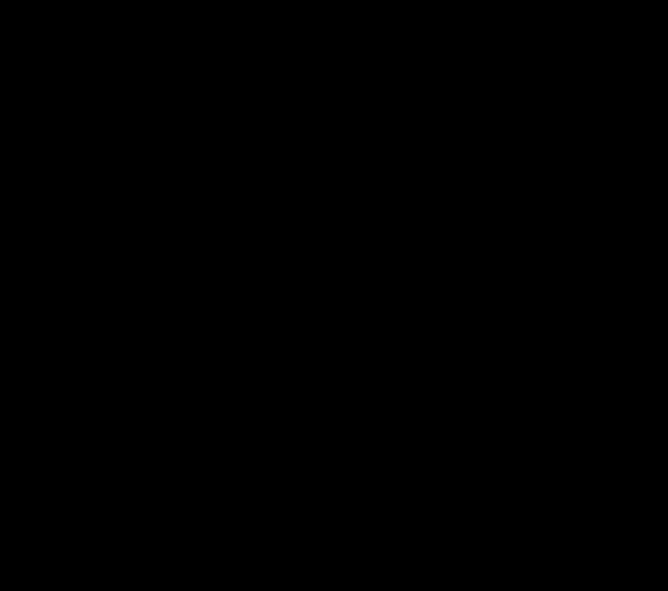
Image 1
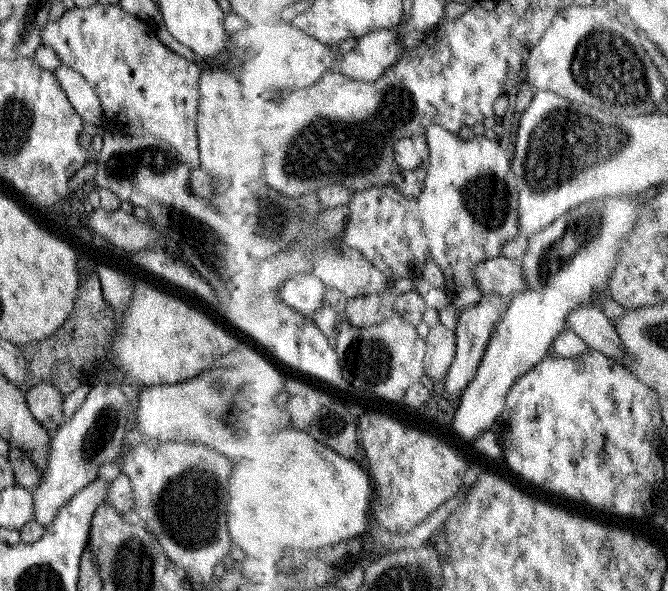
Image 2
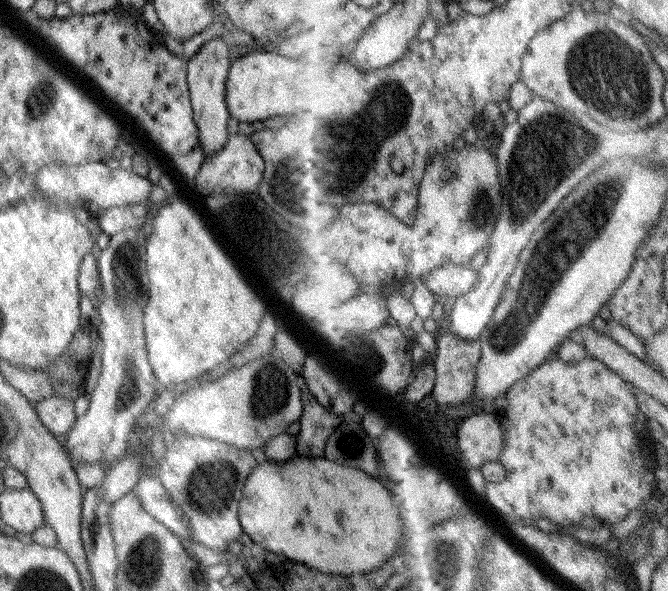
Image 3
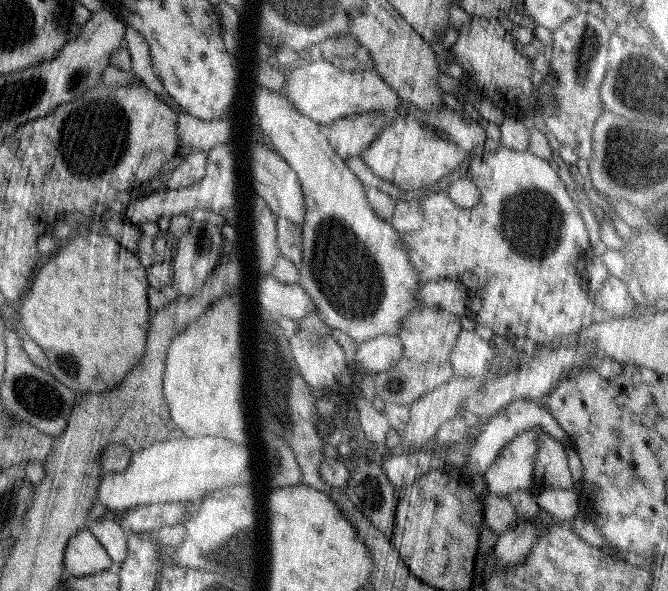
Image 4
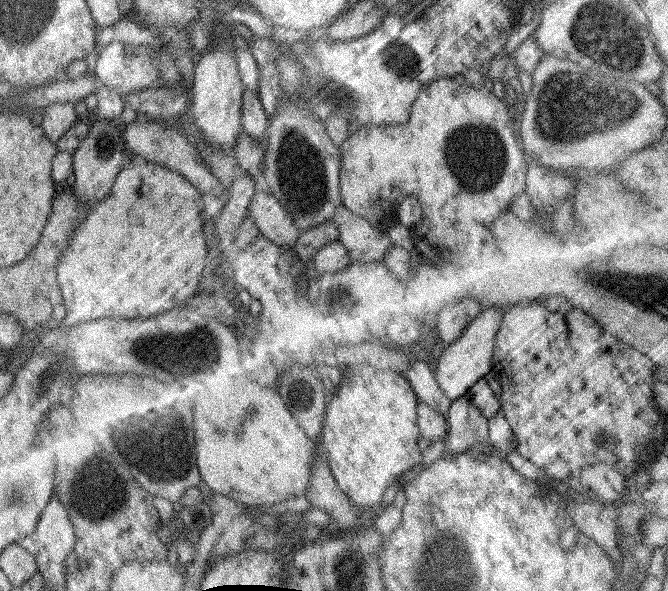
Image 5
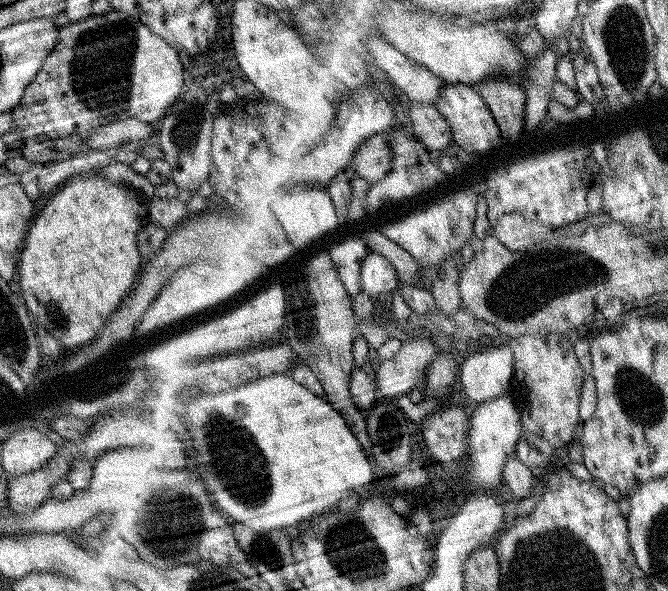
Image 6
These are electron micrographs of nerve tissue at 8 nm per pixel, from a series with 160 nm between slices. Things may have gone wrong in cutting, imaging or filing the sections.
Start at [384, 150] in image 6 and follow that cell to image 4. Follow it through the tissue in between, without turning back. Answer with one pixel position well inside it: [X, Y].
[271, 178]

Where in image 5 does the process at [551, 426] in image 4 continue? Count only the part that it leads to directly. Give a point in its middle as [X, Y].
[451, 322]

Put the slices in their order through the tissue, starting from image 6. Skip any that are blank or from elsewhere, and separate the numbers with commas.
6, 4, 5, 2, 3

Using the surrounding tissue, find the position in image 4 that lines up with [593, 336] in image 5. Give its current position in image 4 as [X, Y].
[661, 394]

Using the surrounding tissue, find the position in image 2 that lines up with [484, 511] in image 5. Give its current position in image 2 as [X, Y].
[524, 527]

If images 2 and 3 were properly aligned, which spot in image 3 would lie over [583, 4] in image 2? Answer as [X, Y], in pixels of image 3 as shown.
[579, 4]

